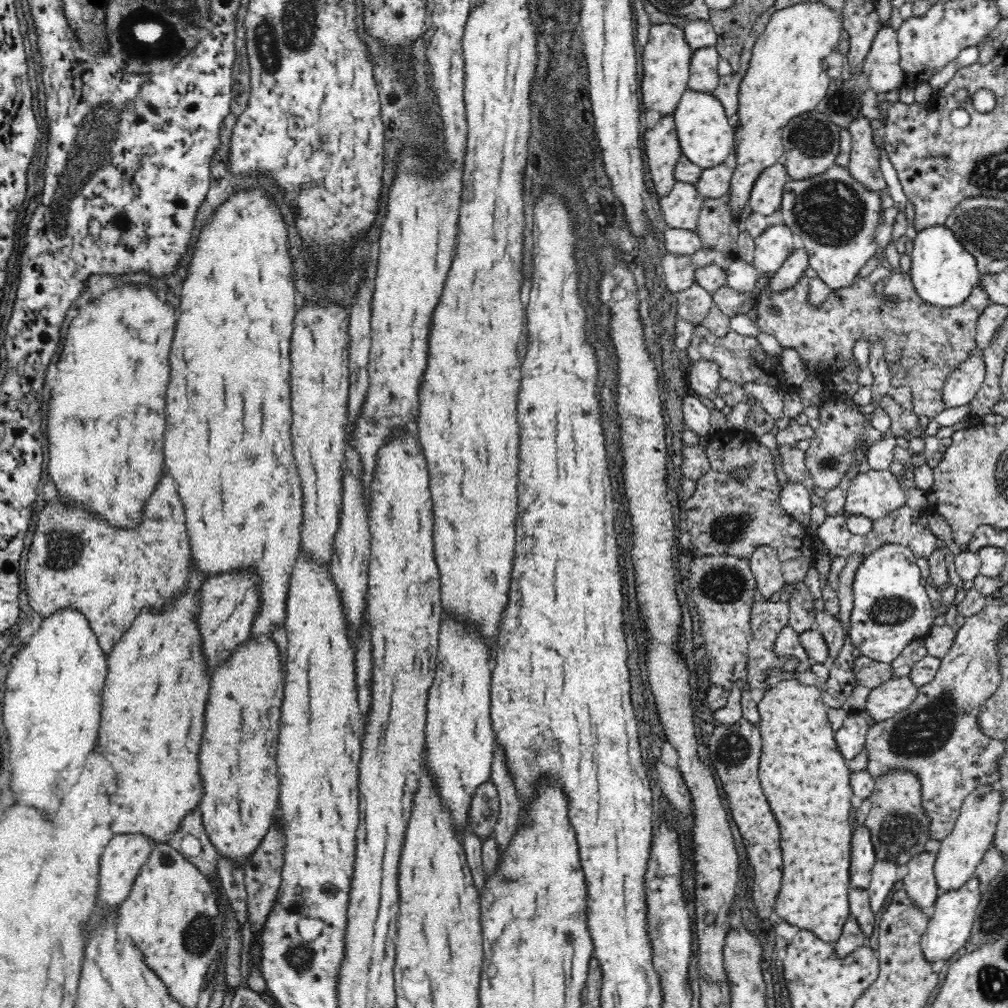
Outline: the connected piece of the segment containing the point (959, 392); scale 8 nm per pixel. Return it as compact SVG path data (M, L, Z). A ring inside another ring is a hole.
M976 348L968 355L967 360L945 380L942 399L946 403L946 408L969 404L982 386L985 374L983 350Z

